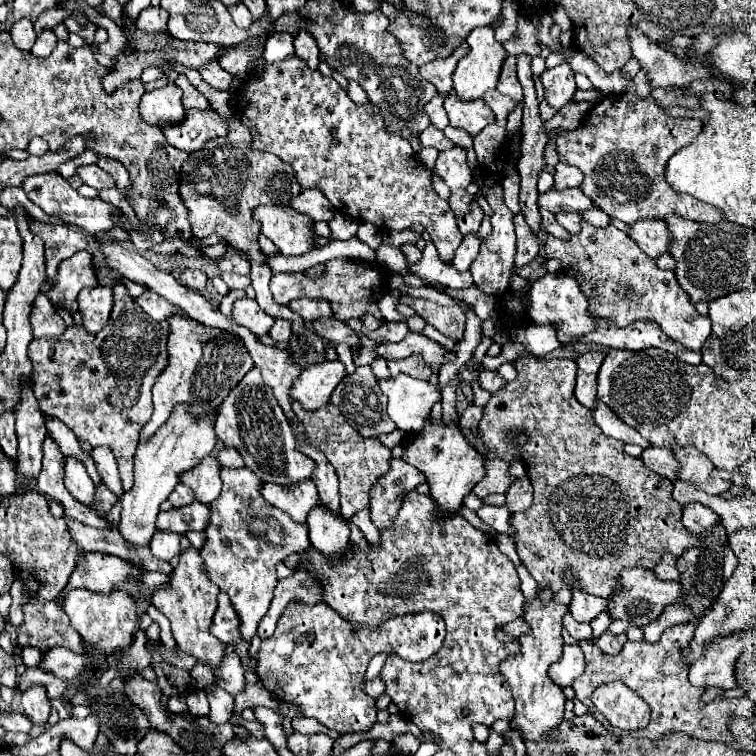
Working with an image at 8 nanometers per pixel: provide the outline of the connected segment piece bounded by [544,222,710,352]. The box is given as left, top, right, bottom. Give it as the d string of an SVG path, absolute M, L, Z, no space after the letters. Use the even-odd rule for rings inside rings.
M582 222L582 232L572 236L570 242L548 236L544 252L562 262L564 274L576 278L580 290L590 300L588 310L592 314L612 318L618 326L628 326L636 320L654 320L666 336L694 352L700 352L710 336L710 320L700 316L690 304L688 294L676 282L674 270L658 268L656 262L626 236L626 232L614 226L594 228L588 222Z

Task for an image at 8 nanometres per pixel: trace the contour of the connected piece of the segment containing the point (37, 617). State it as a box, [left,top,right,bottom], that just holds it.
[18,600,86,654]

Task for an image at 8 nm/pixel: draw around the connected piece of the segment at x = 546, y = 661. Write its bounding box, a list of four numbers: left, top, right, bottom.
[500,598,568,740]

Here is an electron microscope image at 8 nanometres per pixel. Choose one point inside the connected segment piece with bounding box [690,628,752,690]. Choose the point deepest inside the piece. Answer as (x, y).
(716, 666)

